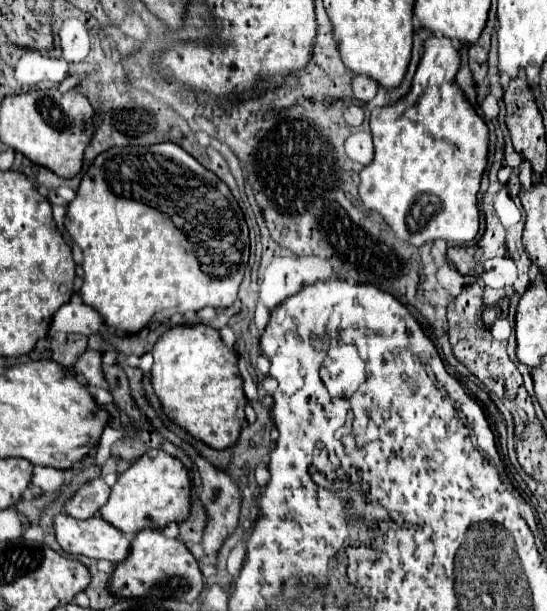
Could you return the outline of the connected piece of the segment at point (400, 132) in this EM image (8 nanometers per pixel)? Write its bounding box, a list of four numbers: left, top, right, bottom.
[360,36,488,246]

